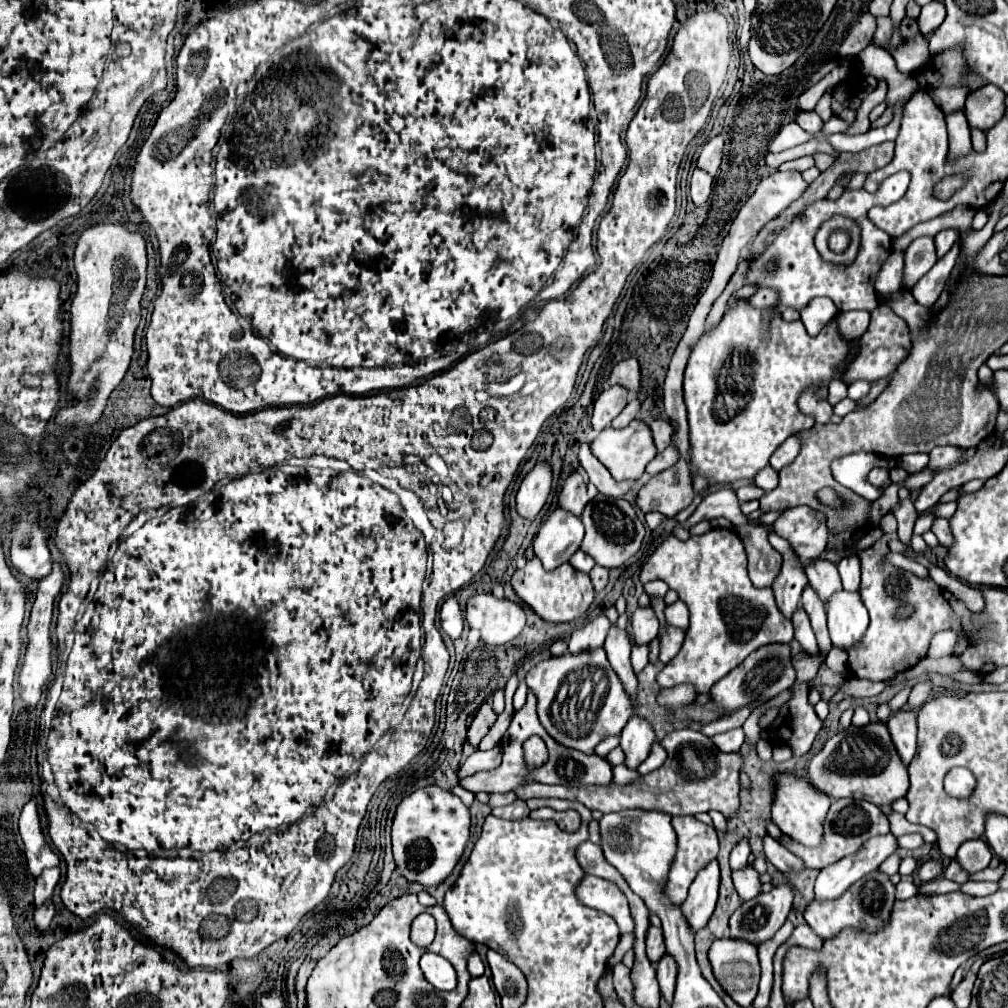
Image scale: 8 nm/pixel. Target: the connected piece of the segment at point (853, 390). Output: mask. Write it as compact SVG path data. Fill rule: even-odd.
M857 380L857 382L849 384L849 398L855 400L855 402L859 402L863 396L869 394L869 390L871 390L871 384L869 384L869 382L865 382L865 380Z

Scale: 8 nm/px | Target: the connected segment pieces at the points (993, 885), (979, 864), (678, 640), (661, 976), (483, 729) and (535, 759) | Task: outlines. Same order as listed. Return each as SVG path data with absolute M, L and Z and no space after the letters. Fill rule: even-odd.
M965 882L961 884L961 892L967 896L989 896L999 890L997 882Z
M969 840L969 842L961 844L961 848L959 848L957 856L955 856L959 866L963 870L967 870L969 874L987 868L991 858L993 858L993 852L983 840Z
M667 626L665 630L659 632L659 638L661 638L661 654L659 654L659 660L663 664L667 664L681 650L681 644L683 644L683 638L685 638L685 630Z
M665 954L659 964L657 964L657 980L661 986L661 994L667 1002L673 1000L673 990L675 990L675 982L677 982L677 962L673 960L673 956Z
M485 702L485 704L479 708L479 712L477 712L477 716L473 718L473 722L471 722L471 726L469 726L469 732L467 732L467 740L469 740L469 744L471 744L473 748L477 748L479 742L481 742L481 738L491 730L495 718L497 718L497 714L491 710L491 704Z
M537 735L530 737L523 744L525 760L530 768L544 764L548 759L548 750L544 741Z

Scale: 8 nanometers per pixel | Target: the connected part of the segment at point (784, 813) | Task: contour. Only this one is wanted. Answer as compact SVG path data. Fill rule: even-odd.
M791 774L777 776L777 792L775 792L775 800L773 800L773 822L779 826L779 830L783 834L791 836L799 844L805 844L809 848L815 848L817 844L821 844L823 822L829 812L829 804L831 804L831 800L823 792L815 790L803 778L795 778Z

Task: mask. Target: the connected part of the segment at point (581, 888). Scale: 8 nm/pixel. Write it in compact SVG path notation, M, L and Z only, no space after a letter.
M583 876L575 894L581 904L609 914L617 922L621 934L629 934L633 930L633 918L627 898L617 890L615 884L607 884L605 880L595 876Z

